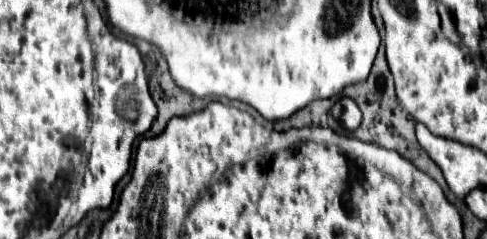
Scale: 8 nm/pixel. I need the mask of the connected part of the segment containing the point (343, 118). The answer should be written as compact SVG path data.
M341 97L341 99L333 105L331 115L333 115L339 123L343 123L343 127L349 129L349 131L355 131L355 129L361 125L361 111L359 111L359 107L357 107L349 97Z

